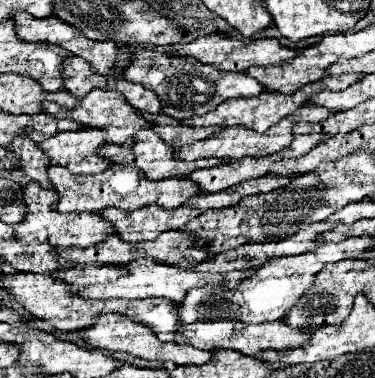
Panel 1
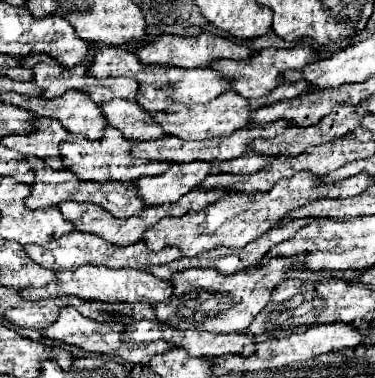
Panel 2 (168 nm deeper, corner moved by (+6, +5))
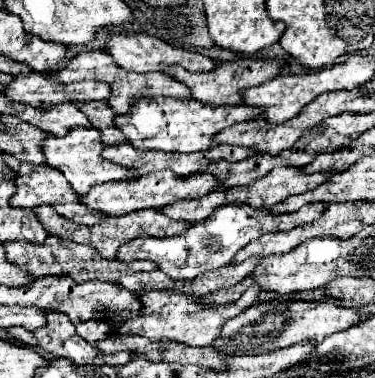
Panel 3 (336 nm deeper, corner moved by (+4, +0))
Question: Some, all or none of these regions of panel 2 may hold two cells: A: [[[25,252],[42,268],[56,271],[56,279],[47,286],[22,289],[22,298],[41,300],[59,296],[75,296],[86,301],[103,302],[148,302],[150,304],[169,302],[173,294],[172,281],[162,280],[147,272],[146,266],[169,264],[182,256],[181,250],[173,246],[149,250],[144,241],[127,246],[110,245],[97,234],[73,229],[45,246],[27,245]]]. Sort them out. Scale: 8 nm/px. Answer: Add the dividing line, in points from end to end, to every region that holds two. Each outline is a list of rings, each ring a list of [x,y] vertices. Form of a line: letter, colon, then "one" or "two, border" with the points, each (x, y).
A: two, border (145, 269), (84, 264), (75, 269), (60, 270), (56, 273)

